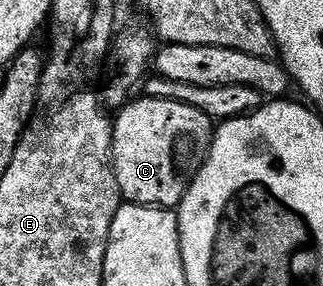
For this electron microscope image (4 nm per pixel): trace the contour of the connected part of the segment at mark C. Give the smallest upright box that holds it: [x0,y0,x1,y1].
[112,95,214,209]

